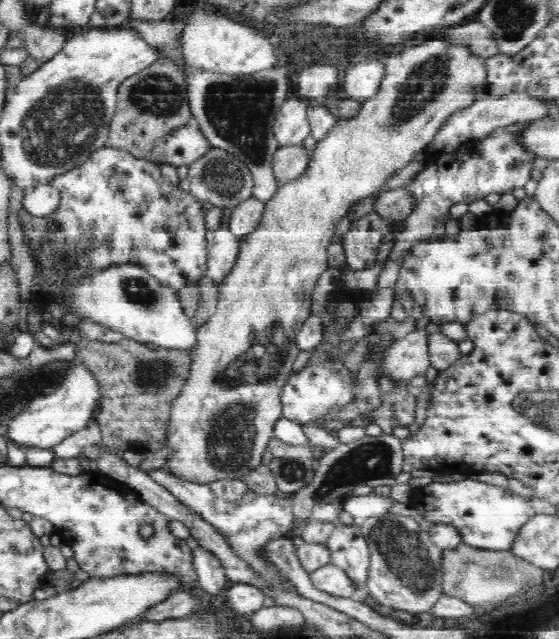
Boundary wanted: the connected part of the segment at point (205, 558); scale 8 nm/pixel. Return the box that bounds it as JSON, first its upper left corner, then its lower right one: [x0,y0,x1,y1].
[193,546,230,596]

